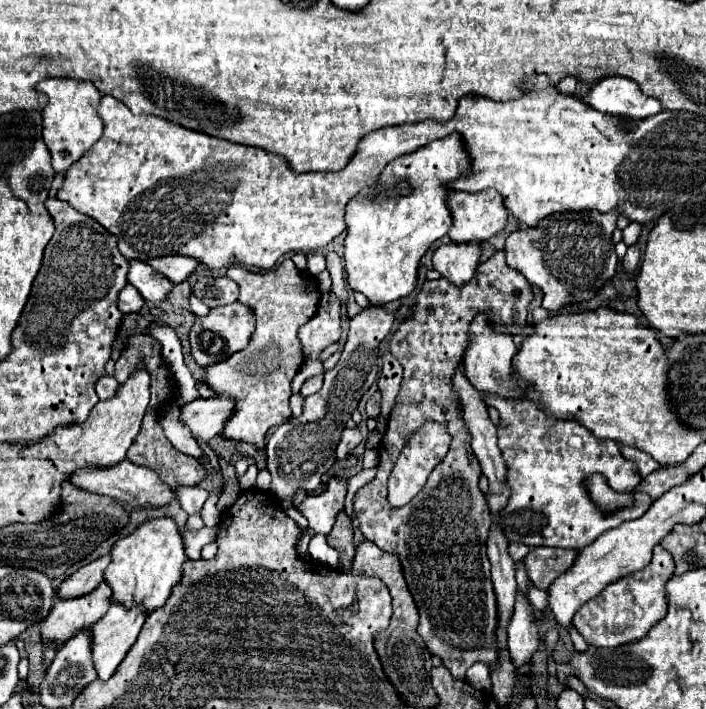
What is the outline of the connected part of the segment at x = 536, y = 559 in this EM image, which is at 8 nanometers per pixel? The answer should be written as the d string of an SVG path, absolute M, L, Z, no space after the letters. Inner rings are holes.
M546 546L532 548L524 558L526 574L534 582L534 586L546 590L560 572L566 572L572 566L576 554L578 554L576 550L566 548L546 548Z

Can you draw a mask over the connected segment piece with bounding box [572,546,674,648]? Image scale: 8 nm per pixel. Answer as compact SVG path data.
M656 546L652 562L618 580L614 586L604 588L604 592L598 598L588 600L576 614L574 614L574 626L584 636L588 644L604 646L604 648L616 648L620 644L628 644L632 640L640 640L648 634L648 630L666 616L666 590L664 584L674 572L674 560L672 556Z

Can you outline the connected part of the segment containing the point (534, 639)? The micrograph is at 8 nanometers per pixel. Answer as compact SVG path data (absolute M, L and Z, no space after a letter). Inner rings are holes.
M518 590L514 614L508 626L508 650L512 654L512 664L516 668L530 666L534 652L540 646L540 634L534 624L532 608L528 598Z

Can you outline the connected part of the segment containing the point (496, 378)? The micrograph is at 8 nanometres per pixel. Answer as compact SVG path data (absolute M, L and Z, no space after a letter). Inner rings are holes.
M484 314L476 316L470 326L470 338L464 354L464 364L466 364L466 376L472 382L474 388L498 394L502 398L518 398L522 388L526 386L524 380L512 376L512 358L516 354L516 344L512 336L506 336L492 324Z

